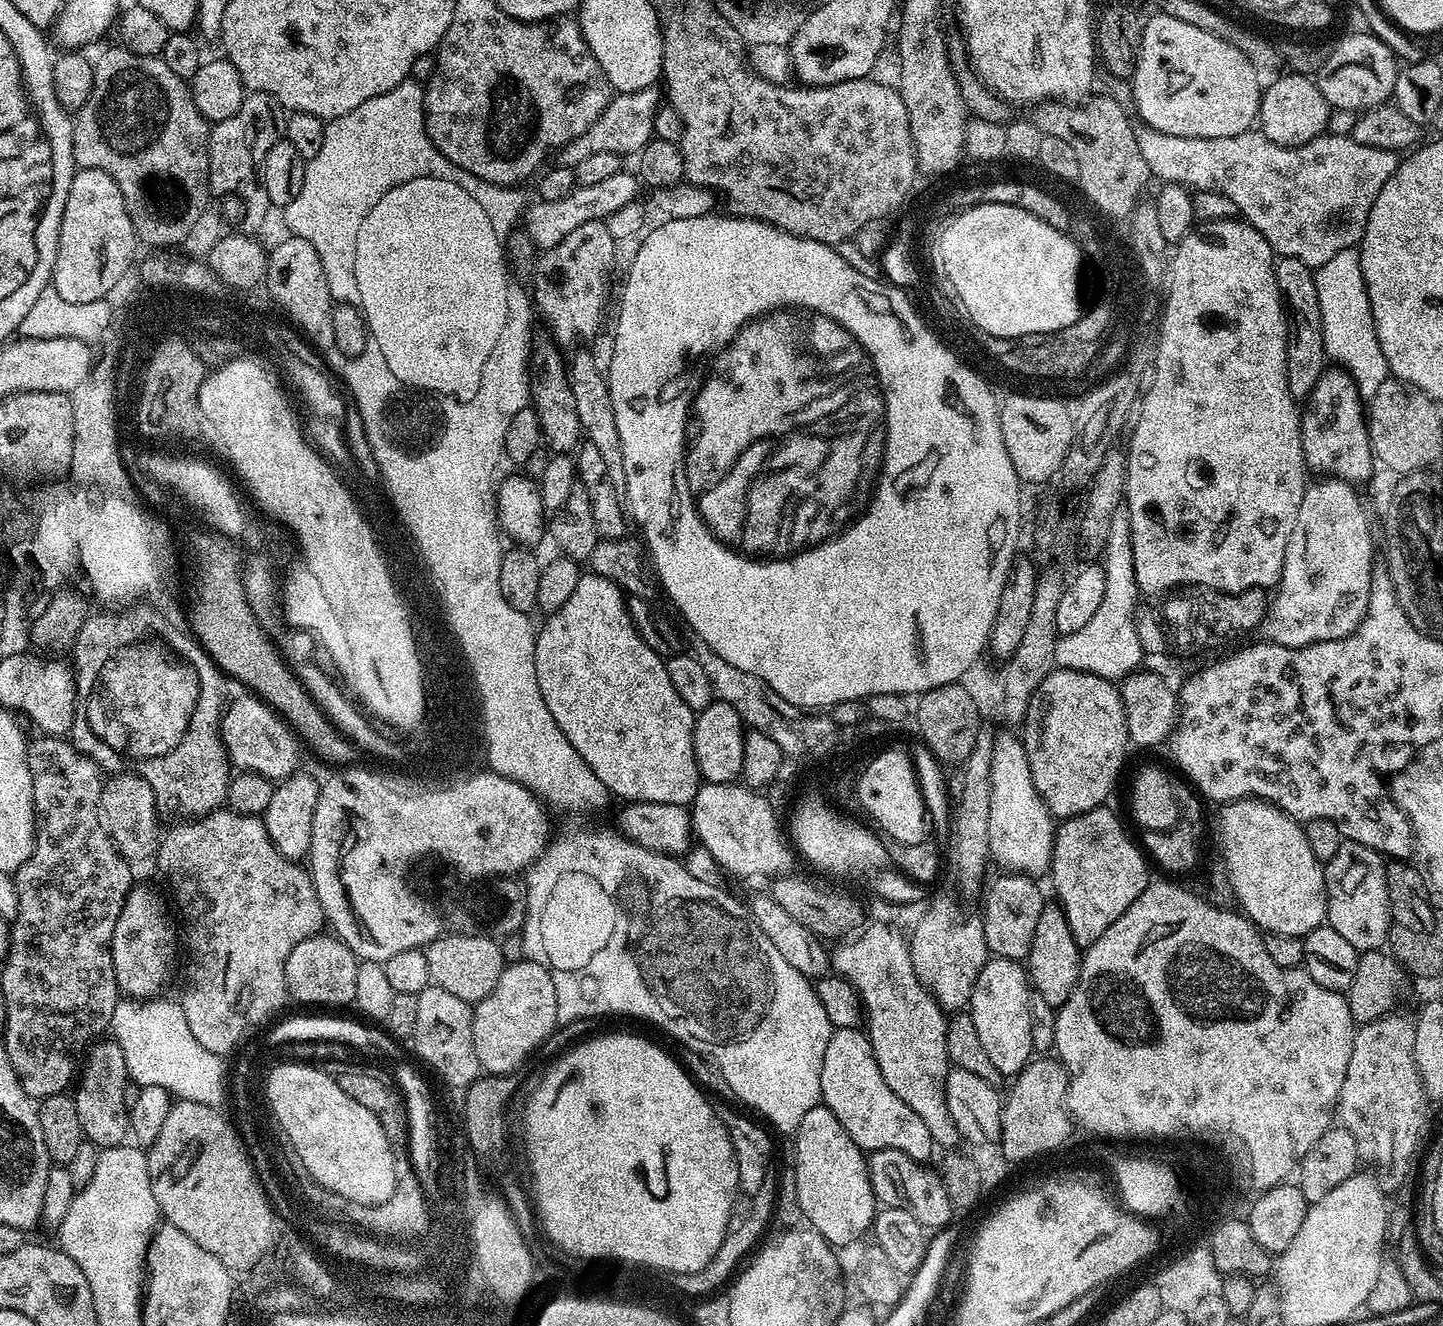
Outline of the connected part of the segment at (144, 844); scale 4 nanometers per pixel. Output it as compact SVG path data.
M117 772L103 781L100 789L100 823L116 843L121 856L129 862L151 861L160 848L162 817L156 810L154 790L134 772Z

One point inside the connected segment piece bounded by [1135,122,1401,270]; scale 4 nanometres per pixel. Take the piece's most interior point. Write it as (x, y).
(1310, 202)

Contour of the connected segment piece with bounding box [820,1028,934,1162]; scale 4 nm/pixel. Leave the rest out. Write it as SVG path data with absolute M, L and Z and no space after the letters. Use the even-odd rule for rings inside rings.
M837 1028L830 1042L826 1042L826 1054L822 1058L822 1078L820 1079L820 1099L823 1107L831 1110L834 1118L842 1122L846 1134L862 1150L893 1148L910 1154L910 1158L921 1162L931 1161L934 1145L930 1130L922 1123L922 1118L886 1086L882 1070L874 1058L867 1035L860 1028Z

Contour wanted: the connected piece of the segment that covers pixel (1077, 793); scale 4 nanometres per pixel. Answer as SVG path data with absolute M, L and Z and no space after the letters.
M1056 668L1038 686L1034 698L1030 698L1028 714L1022 725L1022 739L1034 786L1053 817L1077 816L1101 807L1116 788L1116 779L1124 768L1124 755L1130 744L1119 687L1113 681L1089 672Z

